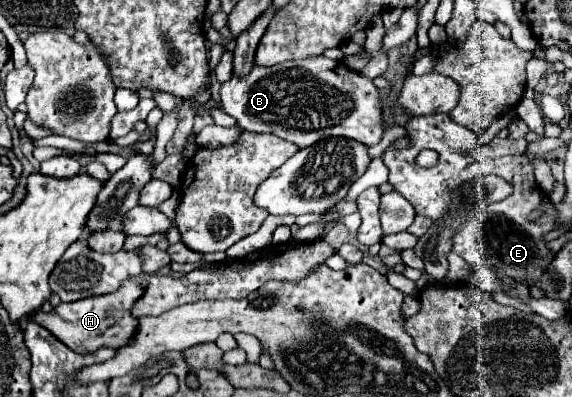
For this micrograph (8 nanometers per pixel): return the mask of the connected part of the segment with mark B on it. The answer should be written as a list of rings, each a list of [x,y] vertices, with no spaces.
[[[322,55],[286,61],[276,67],[262,67],[254,63],[252,71],[246,77],[232,75],[230,81],[226,81],[220,87],[220,95],[222,95],[222,109],[230,113],[244,131],[274,133],[282,139],[298,143],[300,147],[314,145],[318,139],[332,137],[332,135],[358,139],[360,143],[366,143],[370,147],[380,143],[380,139],[384,137],[384,131],[388,129],[388,125],[384,123],[380,93],[374,81],[350,69],[344,61],[332,61]]]

